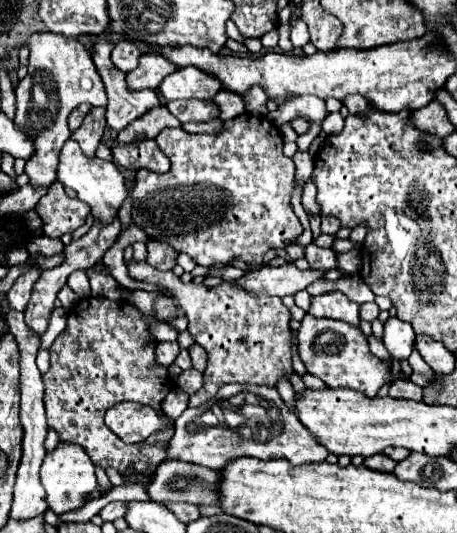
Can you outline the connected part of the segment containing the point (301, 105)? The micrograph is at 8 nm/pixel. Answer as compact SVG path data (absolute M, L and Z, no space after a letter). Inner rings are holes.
M295 96L291 100L285 100L277 112L269 112L267 118L273 120L273 124L281 126L295 118L305 118L309 122L323 122L327 116L325 102L317 96Z

